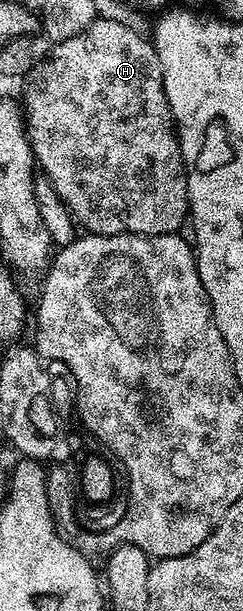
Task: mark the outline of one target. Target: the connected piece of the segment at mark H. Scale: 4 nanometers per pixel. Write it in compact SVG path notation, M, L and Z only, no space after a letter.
M97 18L76 37L53 43L47 56L32 67L24 81L22 93L24 126L28 130L28 141L36 155L39 171L48 177L52 189L62 198L73 220L85 233L94 236L170 236L176 234L189 219L188 179L184 173L184 159L180 153L180 141L176 139L176 125L172 122L172 111L166 98L162 66L158 62L156 47L147 35L139 36L128 24L120 20Z

